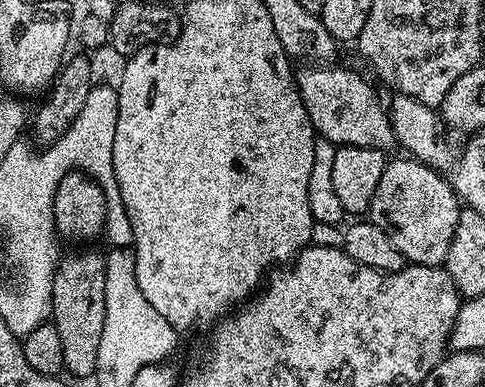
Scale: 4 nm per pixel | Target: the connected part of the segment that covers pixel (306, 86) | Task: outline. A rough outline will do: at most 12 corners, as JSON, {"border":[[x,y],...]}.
{"border":[[312,64],[296,86],[319,137],[394,146],[376,90],[352,70]]}

